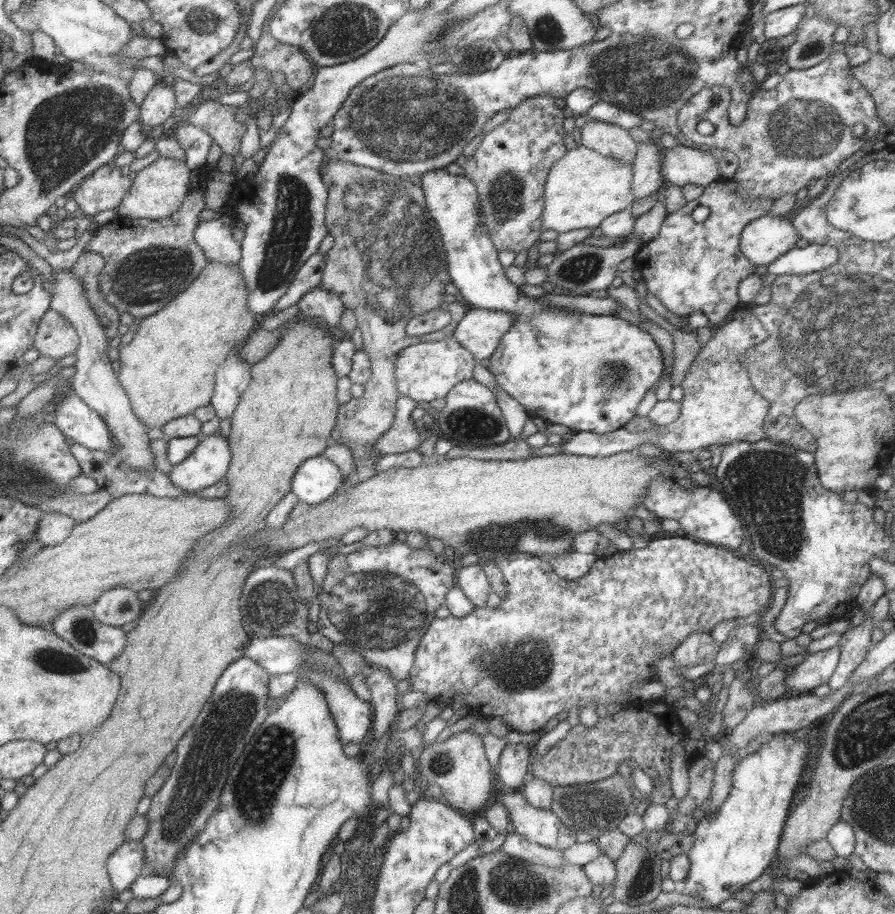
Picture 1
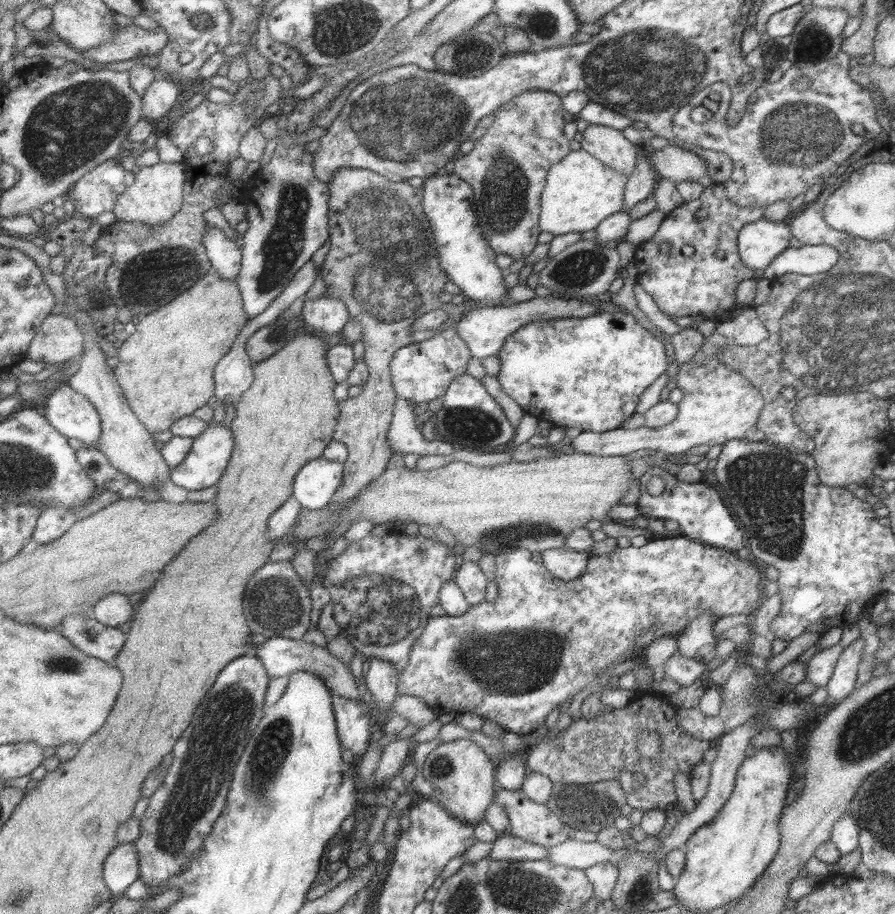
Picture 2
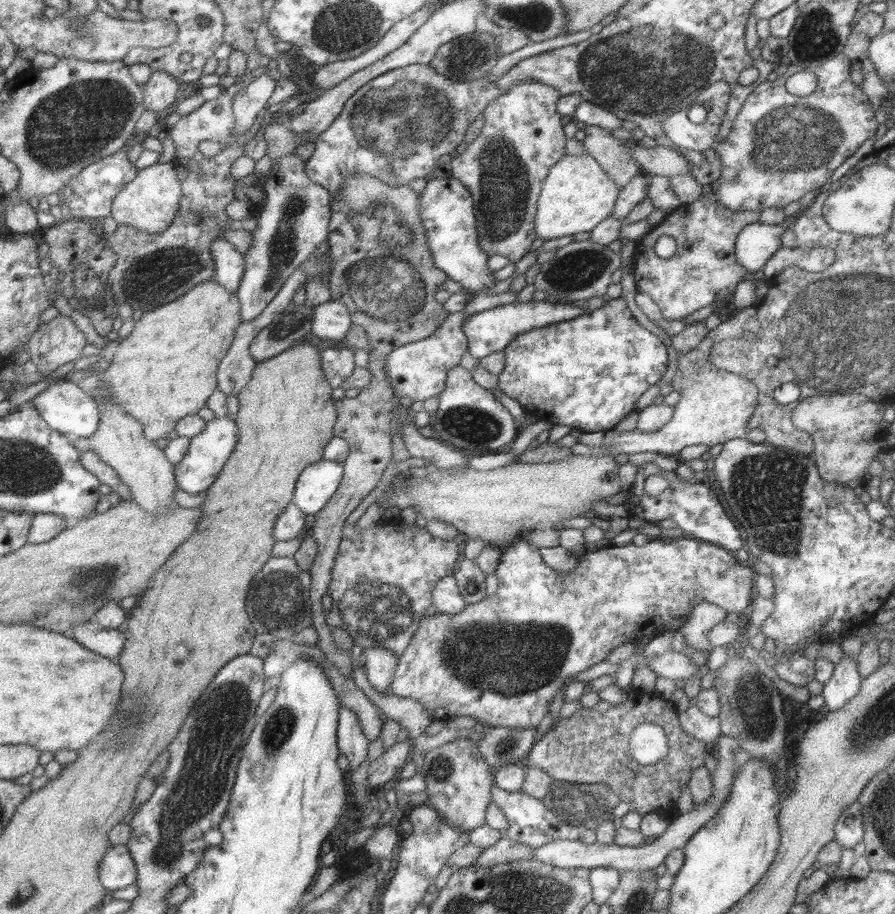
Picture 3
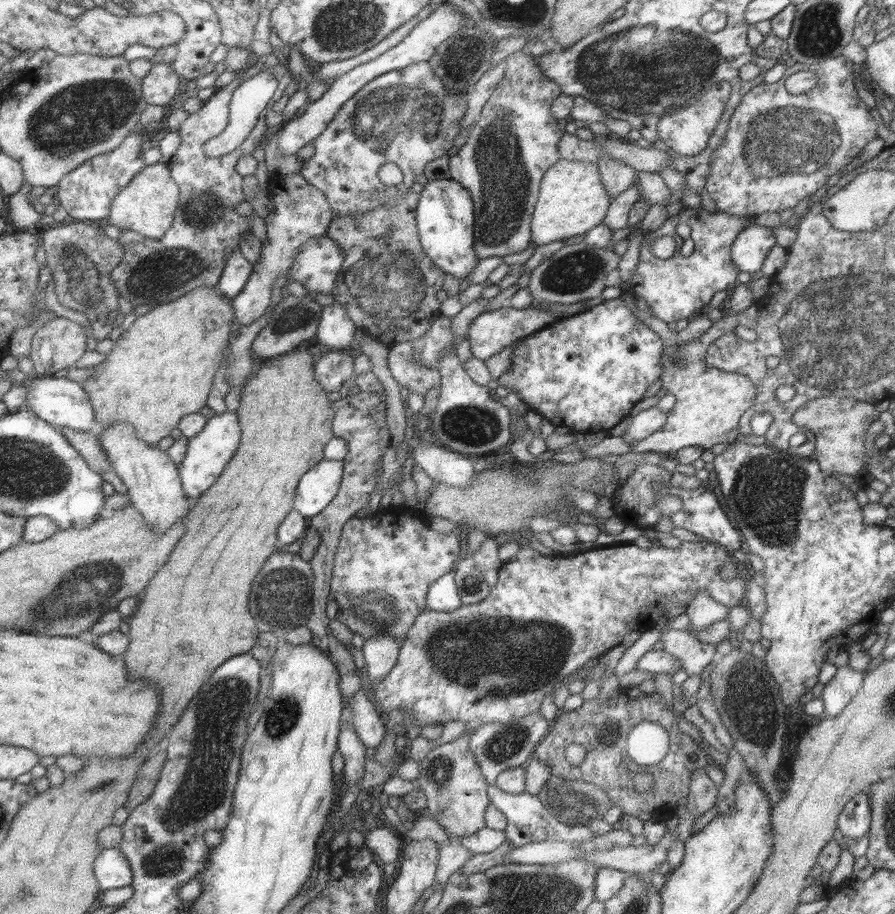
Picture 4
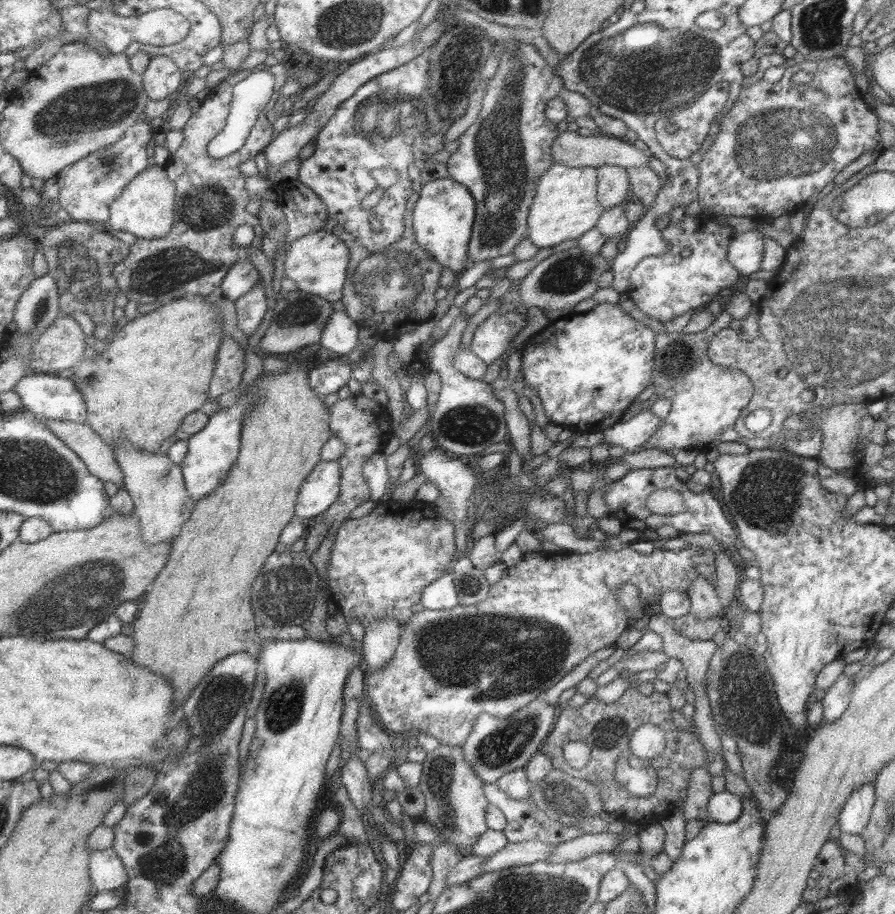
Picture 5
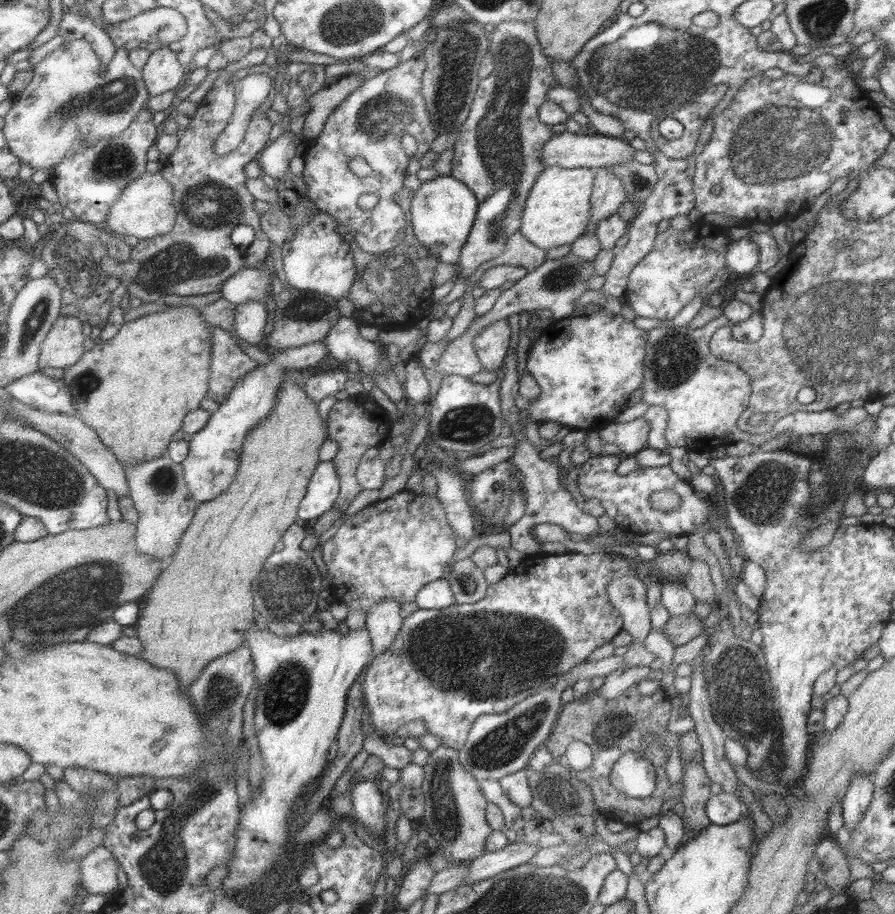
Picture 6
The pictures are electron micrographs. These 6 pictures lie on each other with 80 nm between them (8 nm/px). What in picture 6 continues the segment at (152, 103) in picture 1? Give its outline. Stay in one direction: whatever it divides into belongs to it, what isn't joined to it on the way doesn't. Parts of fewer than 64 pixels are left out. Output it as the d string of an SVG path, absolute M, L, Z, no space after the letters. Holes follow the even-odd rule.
M157 45L155 50L150 51L140 72L145 89L151 97L177 90L184 84L188 70L179 65L175 53L167 46Z

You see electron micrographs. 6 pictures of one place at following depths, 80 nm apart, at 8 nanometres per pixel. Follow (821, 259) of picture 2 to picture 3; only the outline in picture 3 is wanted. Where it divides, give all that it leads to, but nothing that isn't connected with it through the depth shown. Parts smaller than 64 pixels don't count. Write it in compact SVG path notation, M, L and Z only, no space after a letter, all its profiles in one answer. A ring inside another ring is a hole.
M816 246L808 249L779 247L762 268L763 278L768 281L785 269L797 268L809 273L825 270L835 260L833 249Z

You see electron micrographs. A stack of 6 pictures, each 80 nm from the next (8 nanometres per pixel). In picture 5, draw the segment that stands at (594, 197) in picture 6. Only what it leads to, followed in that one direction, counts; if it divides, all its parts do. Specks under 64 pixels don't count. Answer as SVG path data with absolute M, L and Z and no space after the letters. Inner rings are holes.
M601 163L596 168L597 198L601 210L609 210L619 204L628 193L629 179L626 168Z

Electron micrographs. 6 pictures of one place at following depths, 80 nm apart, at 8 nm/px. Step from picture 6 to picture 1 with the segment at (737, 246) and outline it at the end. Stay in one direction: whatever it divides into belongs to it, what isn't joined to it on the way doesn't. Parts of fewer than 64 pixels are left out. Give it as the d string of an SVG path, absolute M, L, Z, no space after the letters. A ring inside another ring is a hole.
M764 215L748 222L741 231L739 248L755 266L767 266L800 240L792 222L782 216Z

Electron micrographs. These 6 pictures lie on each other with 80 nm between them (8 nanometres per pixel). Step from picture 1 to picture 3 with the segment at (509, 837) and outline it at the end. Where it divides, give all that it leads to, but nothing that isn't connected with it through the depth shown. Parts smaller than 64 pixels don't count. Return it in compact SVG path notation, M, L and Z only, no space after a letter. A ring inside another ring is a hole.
M503 835L497 839L495 844L484 848L480 857L471 865L490 867L497 863L525 860L532 858L533 851L530 846L511 840L509 837Z

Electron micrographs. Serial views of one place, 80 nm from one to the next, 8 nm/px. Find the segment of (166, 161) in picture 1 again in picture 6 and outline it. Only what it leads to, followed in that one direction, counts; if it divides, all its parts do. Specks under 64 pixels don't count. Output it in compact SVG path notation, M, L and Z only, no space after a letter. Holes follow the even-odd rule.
M145 171L123 187L120 197L109 207L105 226L112 234L121 238L129 235L137 239L149 239L167 234L174 226L176 216L172 192L172 186L163 178L160 171Z

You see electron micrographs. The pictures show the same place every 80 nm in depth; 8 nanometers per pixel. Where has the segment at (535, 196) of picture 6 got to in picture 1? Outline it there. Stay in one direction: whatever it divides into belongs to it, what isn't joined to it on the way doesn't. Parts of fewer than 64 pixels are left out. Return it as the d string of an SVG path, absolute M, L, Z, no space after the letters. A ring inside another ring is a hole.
M581 144L566 150L547 173L541 214L542 230L562 233L581 227L598 227L607 216L630 207L634 199L631 190L632 176L632 162L616 161Z

